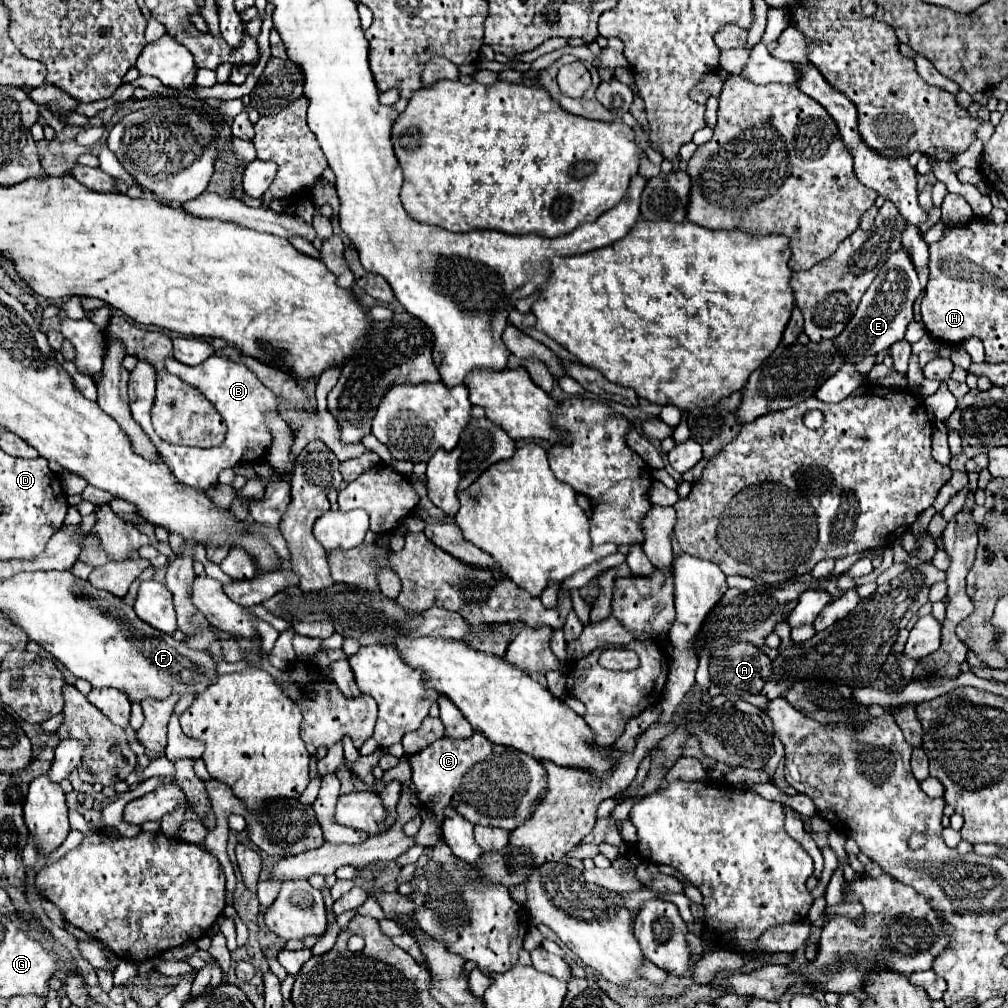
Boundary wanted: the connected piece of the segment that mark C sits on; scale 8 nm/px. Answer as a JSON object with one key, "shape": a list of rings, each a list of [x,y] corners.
{"shape":[[[478,733],[460,741],[442,737],[426,749],[414,753],[410,757],[410,767],[418,801],[424,809],[428,807],[434,811],[438,827],[442,827],[444,809],[452,807],[474,825],[512,831],[530,817],[530,811],[534,811],[538,799],[546,791],[546,773],[542,771],[540,761],[514,747],[494,745]]]}

